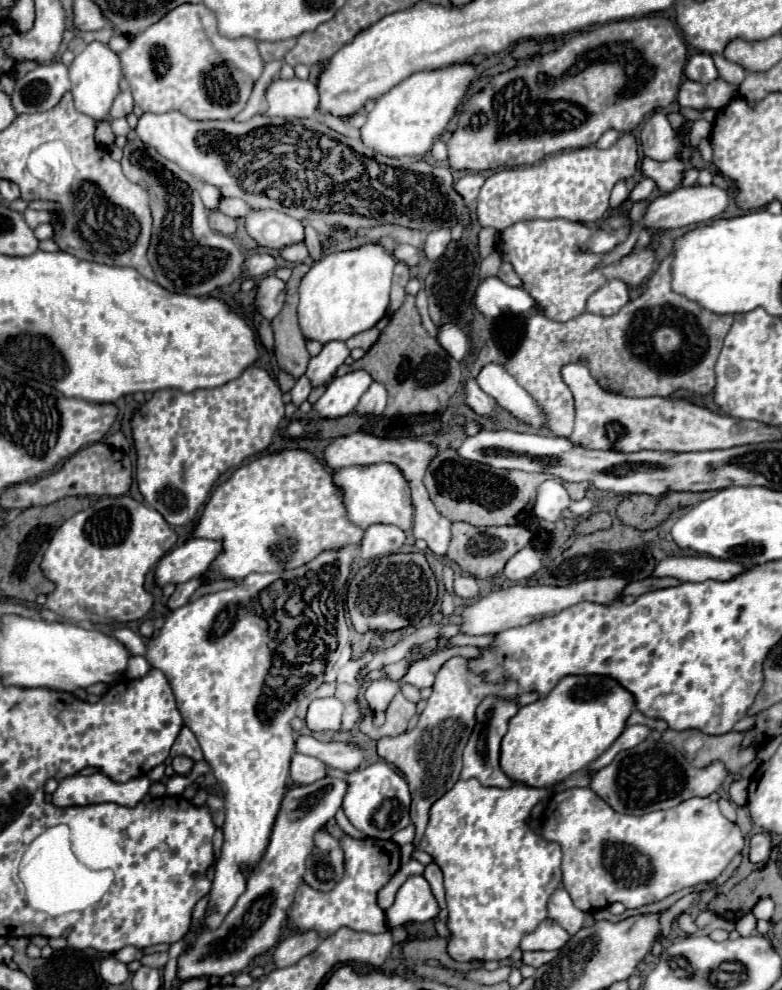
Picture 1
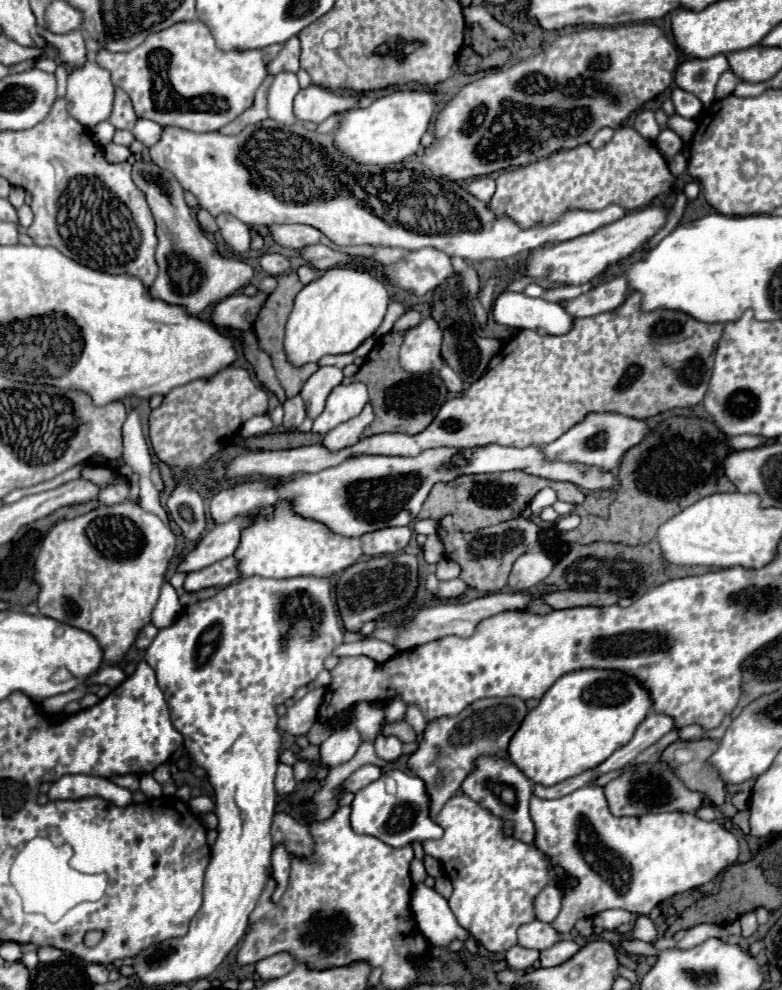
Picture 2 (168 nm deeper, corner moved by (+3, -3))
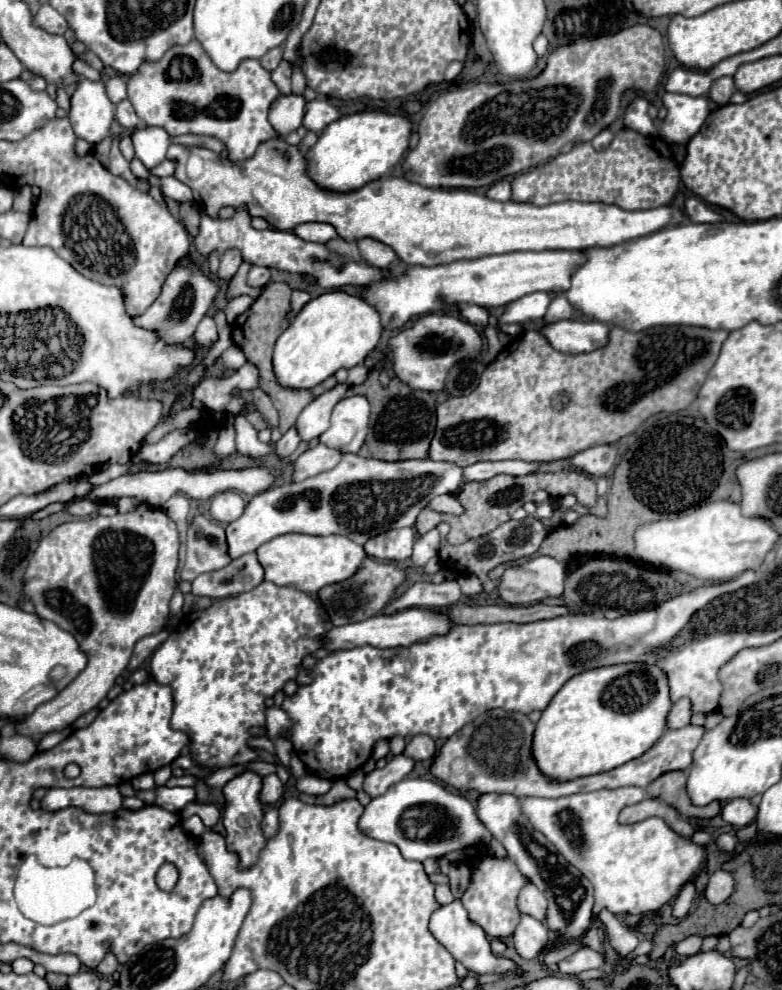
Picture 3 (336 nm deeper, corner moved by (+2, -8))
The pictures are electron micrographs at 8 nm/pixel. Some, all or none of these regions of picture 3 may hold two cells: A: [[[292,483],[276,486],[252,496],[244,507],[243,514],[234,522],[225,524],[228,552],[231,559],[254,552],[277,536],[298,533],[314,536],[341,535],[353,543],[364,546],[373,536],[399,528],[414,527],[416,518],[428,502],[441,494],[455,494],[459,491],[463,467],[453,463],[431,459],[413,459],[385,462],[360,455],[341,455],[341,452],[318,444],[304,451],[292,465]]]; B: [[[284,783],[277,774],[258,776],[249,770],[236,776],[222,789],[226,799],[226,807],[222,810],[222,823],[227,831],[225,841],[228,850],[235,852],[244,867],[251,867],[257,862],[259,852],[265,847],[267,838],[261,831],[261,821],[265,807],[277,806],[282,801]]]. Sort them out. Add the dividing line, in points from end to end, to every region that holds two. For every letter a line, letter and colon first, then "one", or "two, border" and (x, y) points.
A: two, border (342, 455), (332, 468), (301, 481), (292, 482)
B: two, border (262, 776), (257, 798), (265, 806)

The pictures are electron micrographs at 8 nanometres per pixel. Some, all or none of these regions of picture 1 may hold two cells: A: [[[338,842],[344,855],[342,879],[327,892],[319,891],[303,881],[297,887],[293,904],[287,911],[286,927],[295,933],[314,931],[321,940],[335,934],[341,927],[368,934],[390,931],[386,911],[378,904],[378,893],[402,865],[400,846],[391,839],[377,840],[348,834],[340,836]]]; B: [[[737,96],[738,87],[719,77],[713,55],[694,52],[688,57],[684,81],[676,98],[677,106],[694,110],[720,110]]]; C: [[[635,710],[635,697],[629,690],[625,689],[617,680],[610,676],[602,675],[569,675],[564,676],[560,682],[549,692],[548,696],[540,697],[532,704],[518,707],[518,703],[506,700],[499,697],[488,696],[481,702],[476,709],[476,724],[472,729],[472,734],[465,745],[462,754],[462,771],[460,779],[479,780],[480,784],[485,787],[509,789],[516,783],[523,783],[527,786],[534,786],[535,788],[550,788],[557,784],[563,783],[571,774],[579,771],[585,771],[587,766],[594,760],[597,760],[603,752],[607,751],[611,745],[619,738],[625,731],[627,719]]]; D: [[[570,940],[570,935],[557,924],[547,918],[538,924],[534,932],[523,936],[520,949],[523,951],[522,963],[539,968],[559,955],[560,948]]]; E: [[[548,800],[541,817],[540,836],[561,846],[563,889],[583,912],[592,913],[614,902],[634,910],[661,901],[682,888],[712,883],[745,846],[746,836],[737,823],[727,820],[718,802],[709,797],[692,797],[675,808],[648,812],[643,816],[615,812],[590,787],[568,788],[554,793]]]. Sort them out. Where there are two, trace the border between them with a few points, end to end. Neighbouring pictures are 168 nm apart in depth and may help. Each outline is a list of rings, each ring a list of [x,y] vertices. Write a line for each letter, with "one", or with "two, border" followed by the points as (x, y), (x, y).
A: one
B: two, border (719, 77), (708, 83), (684, 79)
C: two, border (519, 707), (507, 724), (507, 729), (500, 742), (499, 752), (500, 767), (516, 782)
D: two, border (559, 950), (541, 950), (523, 951)
E: one

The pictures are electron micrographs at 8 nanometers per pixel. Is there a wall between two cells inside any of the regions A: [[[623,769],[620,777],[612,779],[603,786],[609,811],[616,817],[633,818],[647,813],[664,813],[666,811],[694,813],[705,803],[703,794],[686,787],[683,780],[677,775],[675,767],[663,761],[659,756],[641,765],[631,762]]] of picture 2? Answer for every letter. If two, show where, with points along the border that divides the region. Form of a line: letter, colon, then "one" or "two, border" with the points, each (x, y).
A: one

